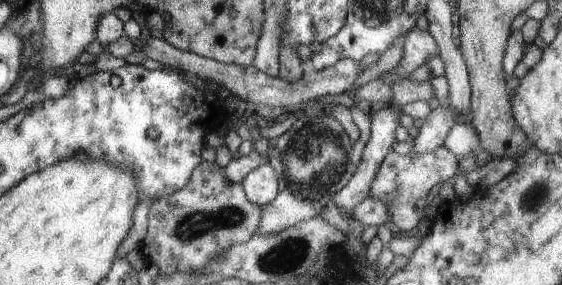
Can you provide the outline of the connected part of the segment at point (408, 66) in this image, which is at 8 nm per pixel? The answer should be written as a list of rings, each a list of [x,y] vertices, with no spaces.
[[[412,28],[404,40],[403,55],[391,72],[399,74],[400,77],[407,77],[430,58],[439,56],[439,52],[436,41],[428,31],[418,31]]]

